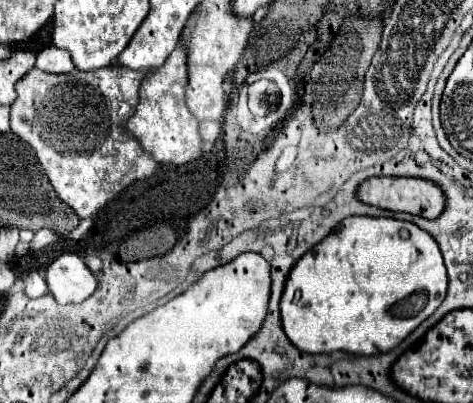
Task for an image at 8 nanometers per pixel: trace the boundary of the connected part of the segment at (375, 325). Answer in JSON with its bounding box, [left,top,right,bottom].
[281,217,447,355]

